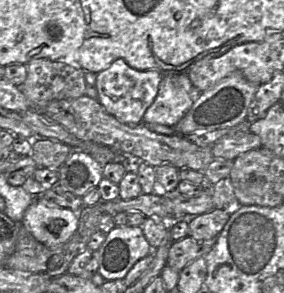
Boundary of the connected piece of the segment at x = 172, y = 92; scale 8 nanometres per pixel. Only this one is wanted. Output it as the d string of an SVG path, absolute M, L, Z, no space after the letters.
M186 72L166 73L162 76L157 96L146 110L142 123L174 128L201 93Z

